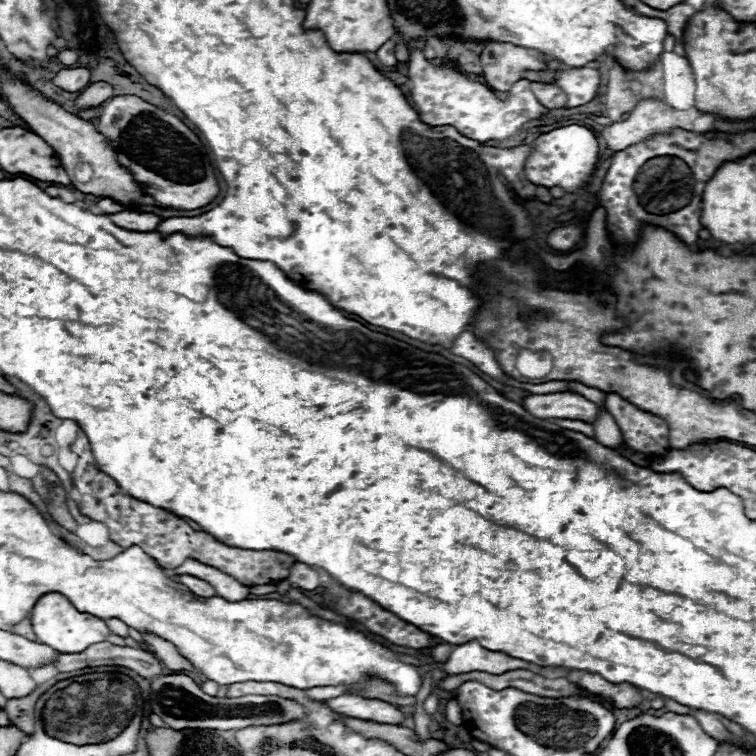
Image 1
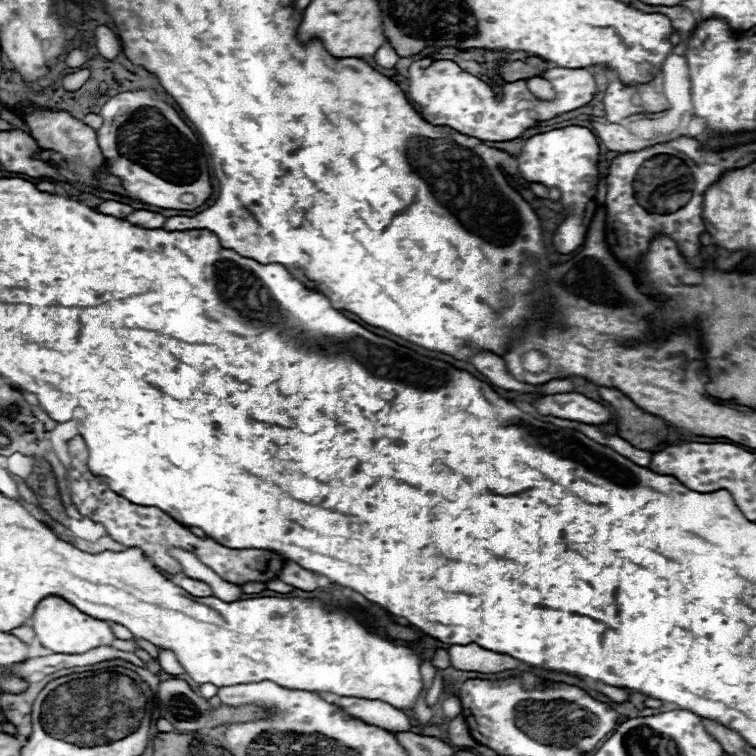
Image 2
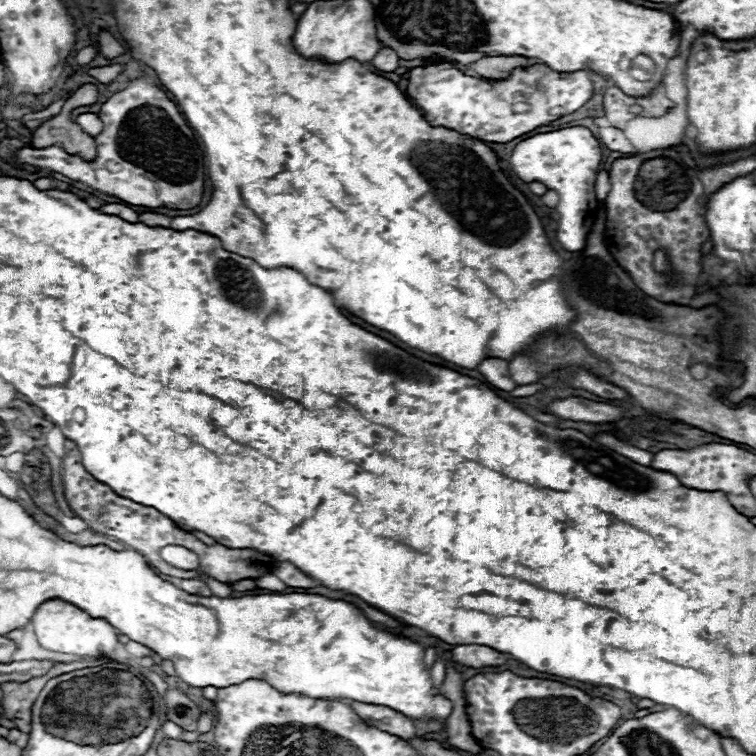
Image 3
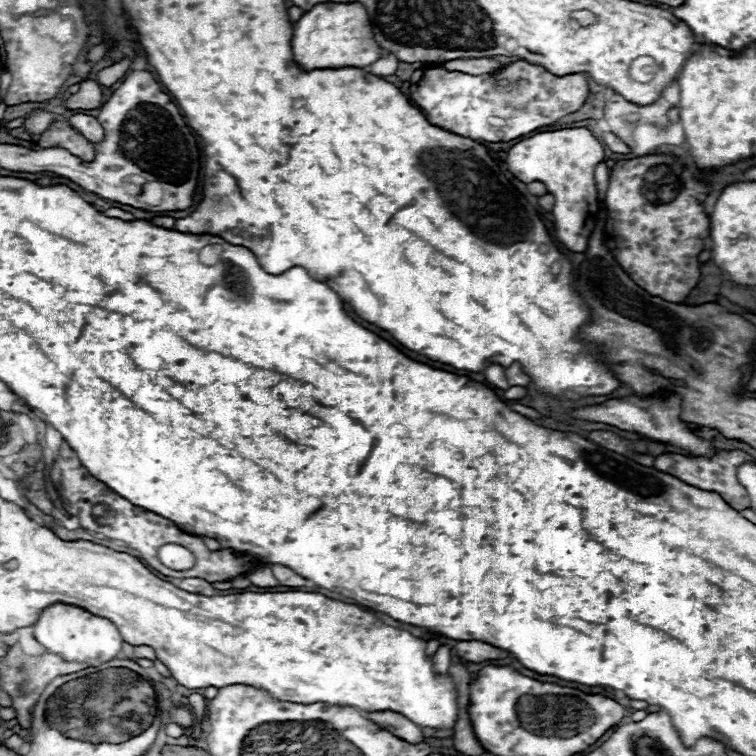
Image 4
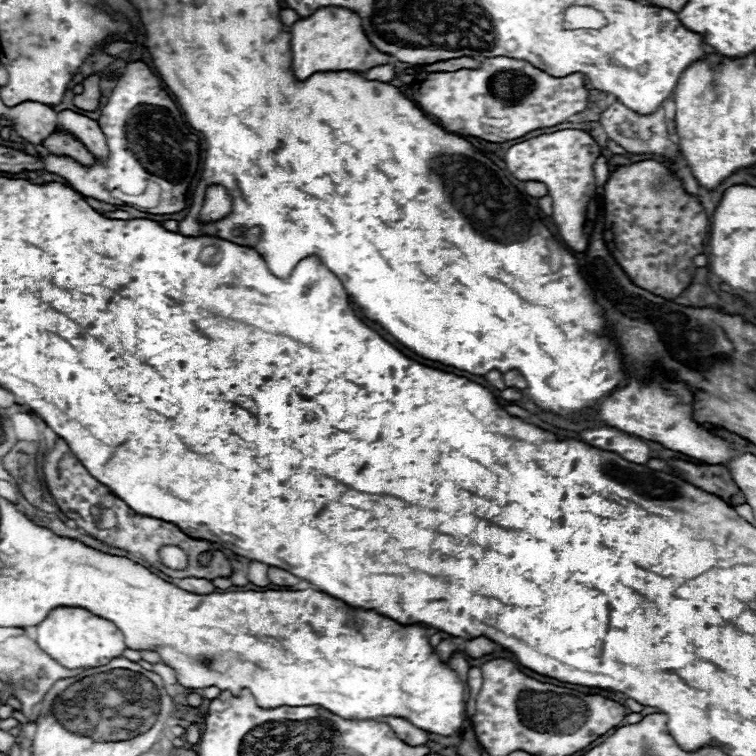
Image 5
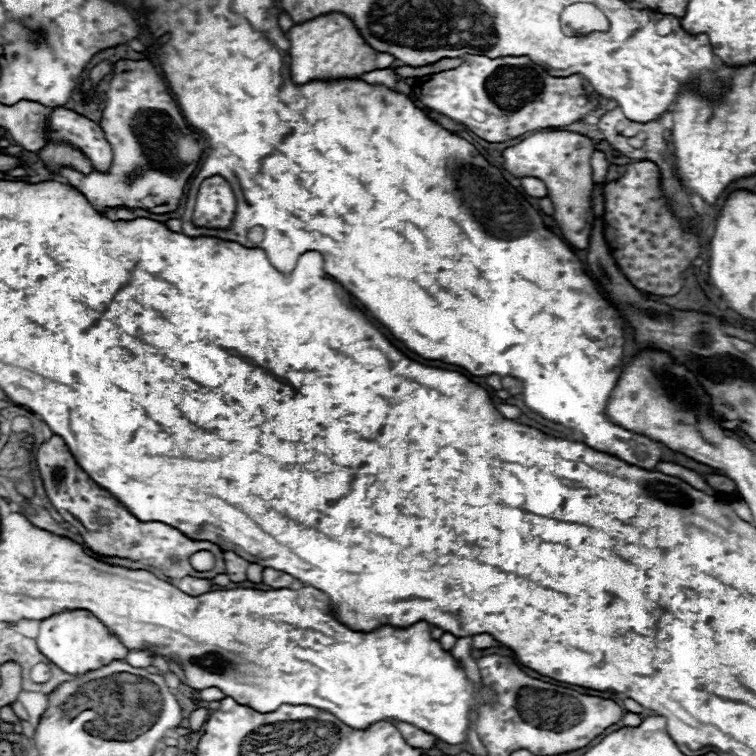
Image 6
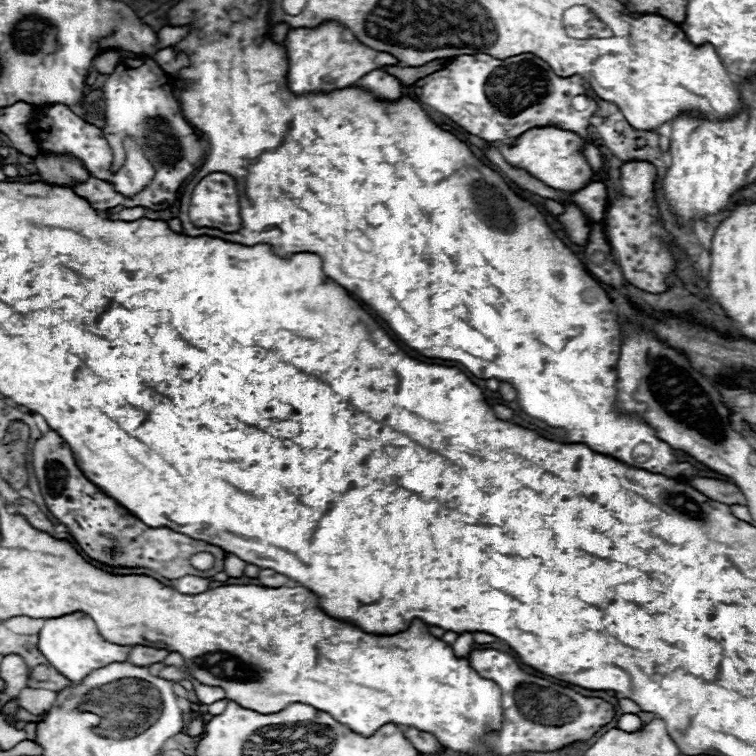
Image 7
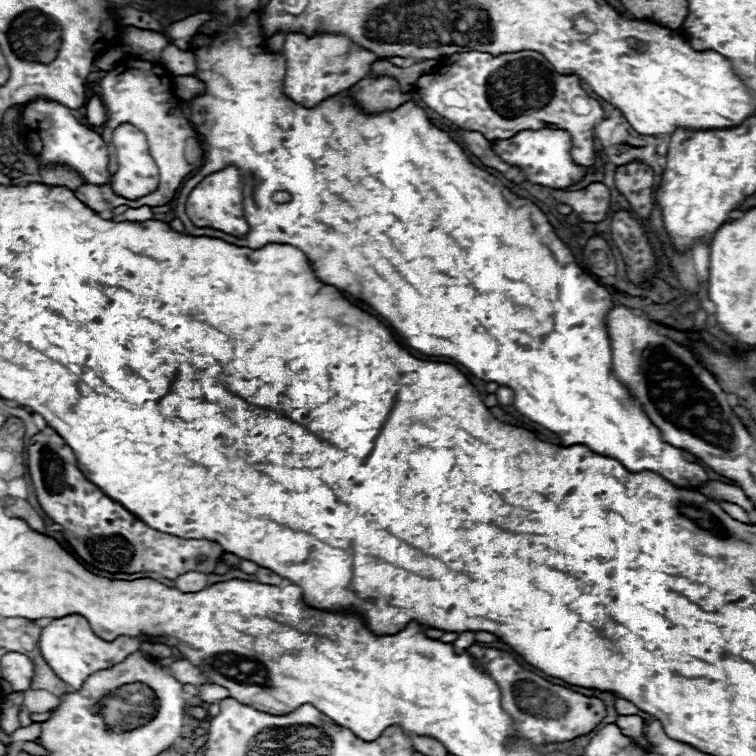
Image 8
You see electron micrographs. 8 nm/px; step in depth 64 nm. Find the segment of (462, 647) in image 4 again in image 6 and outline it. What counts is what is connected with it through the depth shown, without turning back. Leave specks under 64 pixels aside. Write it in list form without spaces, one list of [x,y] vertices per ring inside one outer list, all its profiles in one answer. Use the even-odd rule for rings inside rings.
[[[490,634],[472,636],[472,648],[474,650],[484,650],[484,648],[492,648],[492,646],[498,646],[498,642]]]

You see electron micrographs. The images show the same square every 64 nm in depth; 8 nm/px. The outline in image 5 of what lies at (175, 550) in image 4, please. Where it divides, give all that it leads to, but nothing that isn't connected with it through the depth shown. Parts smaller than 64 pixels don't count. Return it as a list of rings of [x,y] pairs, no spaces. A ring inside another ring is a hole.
[[[164,546],[160,550],[160,558],[164,566],[174,568],[174,570],[182,570],[188,566],[188,554],[178,546]]]

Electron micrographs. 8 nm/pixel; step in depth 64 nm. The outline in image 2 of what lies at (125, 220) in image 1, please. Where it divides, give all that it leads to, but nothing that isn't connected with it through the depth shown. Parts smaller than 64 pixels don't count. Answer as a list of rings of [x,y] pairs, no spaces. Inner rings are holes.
[[[134,210],[132,214],[128,214],[126,218],[122,218],[134,226],[140,226],[140,228],[160,228],[166,218],[162,214],[156,214],[156,212],[148,212],[148,210]]]

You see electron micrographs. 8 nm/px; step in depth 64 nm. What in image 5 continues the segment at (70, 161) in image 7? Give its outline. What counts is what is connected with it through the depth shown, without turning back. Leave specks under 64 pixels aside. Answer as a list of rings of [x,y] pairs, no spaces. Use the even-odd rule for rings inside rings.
[[[54,130],[44,142],[42,146],[48,150],[48,152],[54,152],[54,154],[66,154],[70,158],[94,158],[86,146],[82,142],[78,142],[78,138],[74,138],[72,134],[64,132],[64,130]]]

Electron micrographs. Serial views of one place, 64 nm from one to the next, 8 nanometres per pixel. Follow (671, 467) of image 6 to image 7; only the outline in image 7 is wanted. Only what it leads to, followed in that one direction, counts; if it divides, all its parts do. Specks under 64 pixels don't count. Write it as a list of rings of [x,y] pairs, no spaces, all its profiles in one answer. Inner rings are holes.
[[[692,476],[690,486],[696,488],[698,492],[702,492],[704,496],[724,502],[724,504],[746,504],[746,498],[742,496],[742,492],[734,484],[726,484],[726,482],[712,480],[712,478]]]

